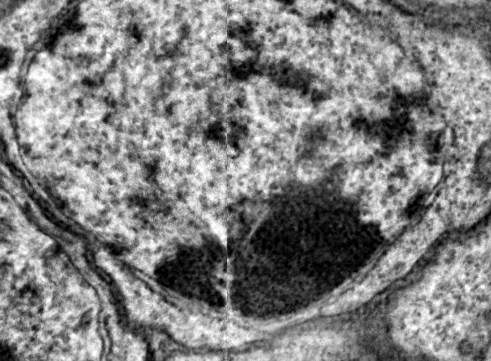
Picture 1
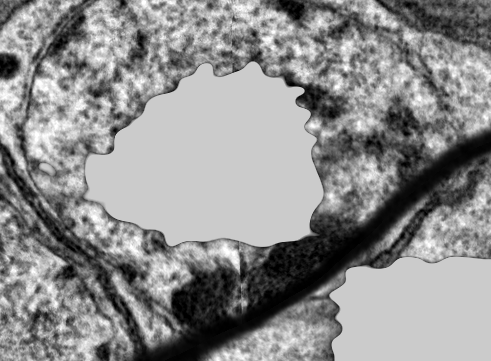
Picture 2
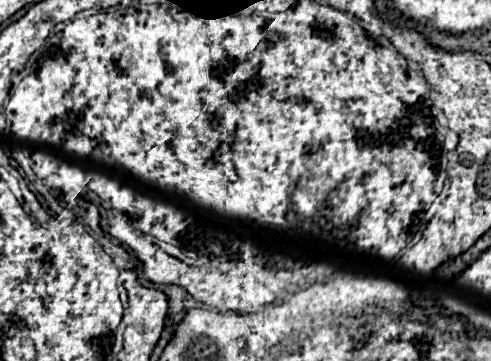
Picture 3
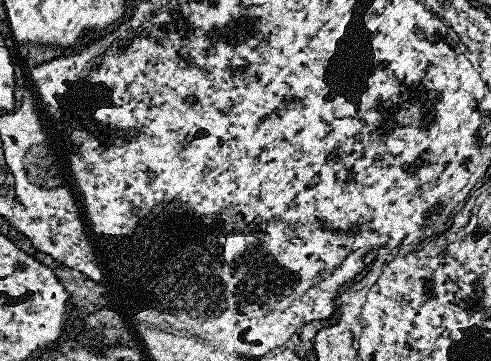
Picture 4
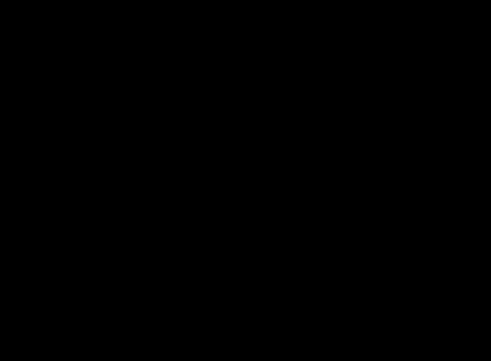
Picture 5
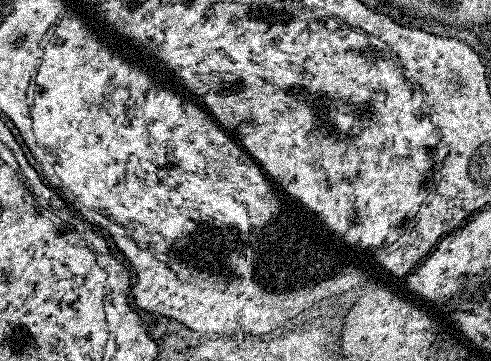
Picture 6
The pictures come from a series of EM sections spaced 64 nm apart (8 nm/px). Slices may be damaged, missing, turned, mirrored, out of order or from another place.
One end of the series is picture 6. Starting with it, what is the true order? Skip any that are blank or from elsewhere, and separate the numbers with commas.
6, 2, 1, 3, 4

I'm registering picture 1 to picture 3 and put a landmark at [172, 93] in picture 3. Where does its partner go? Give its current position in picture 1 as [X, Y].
[192, 51]

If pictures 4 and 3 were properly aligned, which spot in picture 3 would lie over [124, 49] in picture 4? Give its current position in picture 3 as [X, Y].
[372, 51]

